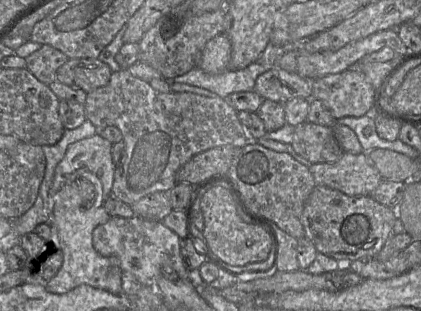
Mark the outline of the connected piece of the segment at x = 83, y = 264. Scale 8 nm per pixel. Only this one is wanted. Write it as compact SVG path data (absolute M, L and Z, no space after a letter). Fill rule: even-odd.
M81 179L68 181L54 195L53 210L50 223L54 228L56 243L50 244L53 254L56 249L63 253L63 263L58 273L48 281L46 290L53 294L65 294L80 285L89 285L113 294L122 293L122 270L116 257L100 255L93 246L93 231L110 219L105 206L94 207L98 196L95 187L87 185L89 193L86 194L85 208L83 204L83 190L80 189Z

